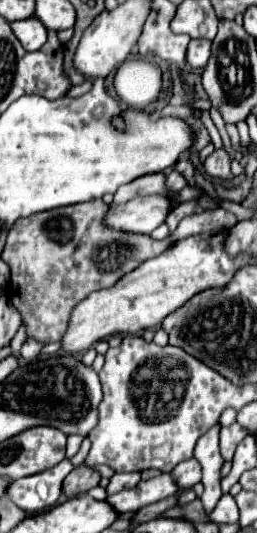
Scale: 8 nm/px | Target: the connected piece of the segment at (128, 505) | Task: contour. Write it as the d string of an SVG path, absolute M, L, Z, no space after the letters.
M166 472L166 474L160 474L150 480L140 480L140 484L136 488L112 494L106 498L106 502L116 512L130 512L130 510L140 510L158 500L164 500L164 498L172 496L176 490L178 490L176 480L172 478L172 474Z

